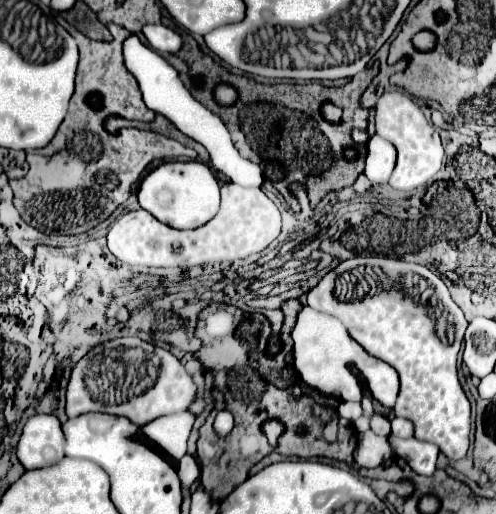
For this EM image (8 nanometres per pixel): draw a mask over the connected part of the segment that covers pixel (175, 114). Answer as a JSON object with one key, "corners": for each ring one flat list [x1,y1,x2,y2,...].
{"corners":[[129,36,125,40,123,56,125,56,127,70,135,76,139,84,147,108,165,116,181,132,185,132,187,136,191,136,193,140,202,144,209,154,211,166,217,172,225,174,231,182,243,184,243,186,263,184,261,168,237,152,224,122,191,96,191,92,185,88,183,80,179,78,179,72,167,60,151,50,150,47,145,46,137,36]]}

